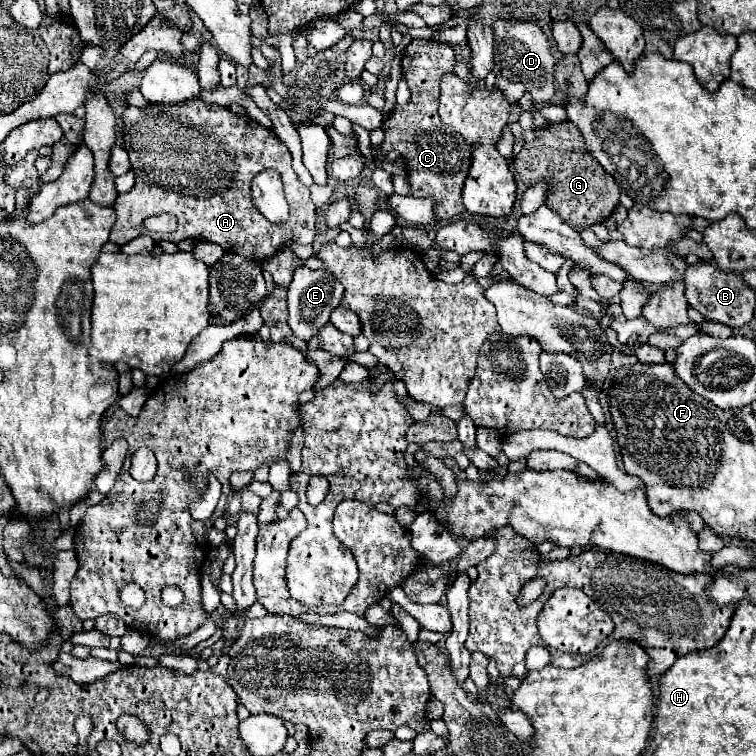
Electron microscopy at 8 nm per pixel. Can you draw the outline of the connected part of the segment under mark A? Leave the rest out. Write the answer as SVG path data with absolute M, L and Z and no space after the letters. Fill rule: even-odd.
M203 100L183 102L183 104L151 104L147 108L129 106L123 112L123 132L125 132L125 150L129 152L131 168L135 172L135 188L119 194L115 200L117 220L111 228L109 240L115 244L127 244L129 240L137 238L139 234L149 234L155 242L169 240L173 244L187 240L187 238L207 238L209 242L219 244L225 252L235 252L243 258L253 258L249 252L261 250L259 244L271 238L289 236L285 242L295 240L299 242L299 234L315 234L315 206L311 202L309 188L305 188L292 168L292 157L285 144L275 136L273 130L267 130L259 122L251 120L249 116L237 116L225 106L205 104ZM273 168L281 174L287 204L291 208L291 218L283 224L271 224L261 212L251 204L249 186L257 172ZM159 214L173 214L179 220L179 226L173 234L151 234L145 230L143 220L147 216Z

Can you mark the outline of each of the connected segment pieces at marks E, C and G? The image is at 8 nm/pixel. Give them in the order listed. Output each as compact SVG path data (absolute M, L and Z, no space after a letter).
M297 268L293 274L293 280L289 284L289 318L287 324L293 330L293 334L297 338L301 338L303 342L309 342L315 332L319 330L319 326L329 322L331 312L341 306L341 298L343 298L343 286L337 282L337 278L333 274L329 274L327 270L311 270L311 268Z
M411 40L401 58L403 76L411 88L411 102L407 106L395 106L391 118L385 120L385 142L381 150L373 150L373 156L385 152L399 152L405 158L405 168L411 188L411 195L417 198L437 200L437 220L467 218L465 206L461 206L461 186L465 174L469 174L471 145L459 134L451 134L447 126L437 118L437 98L441 76L453 72L455 50L451 44L437 40Z
M573 122L551 124L547 128L535 130L535 140L525 142L523 150L515 156L513 168L519 178L529 186L539 182L541 178L551 178L553 188L547 198L547 206L559 212L573 230L583 230L587 226L605 222L613 208L619 204L619 186L601 170L601 164L585 150L585 140Z

